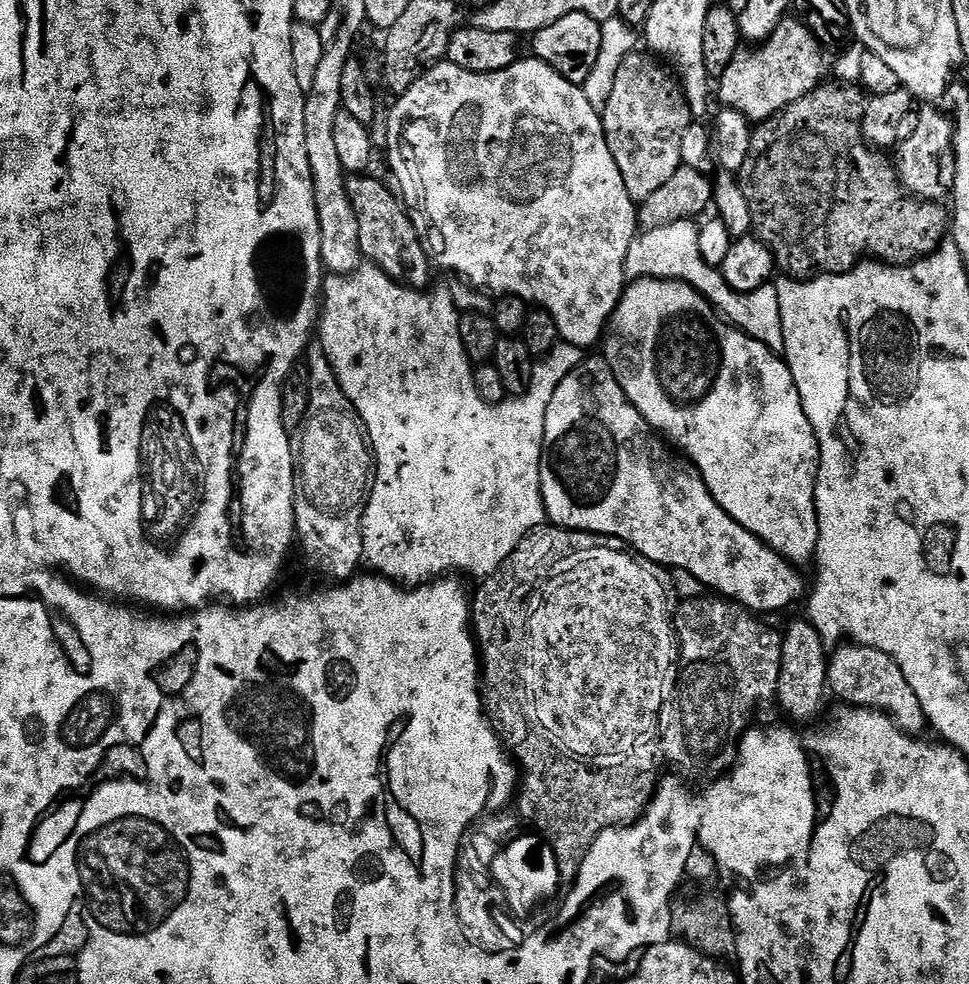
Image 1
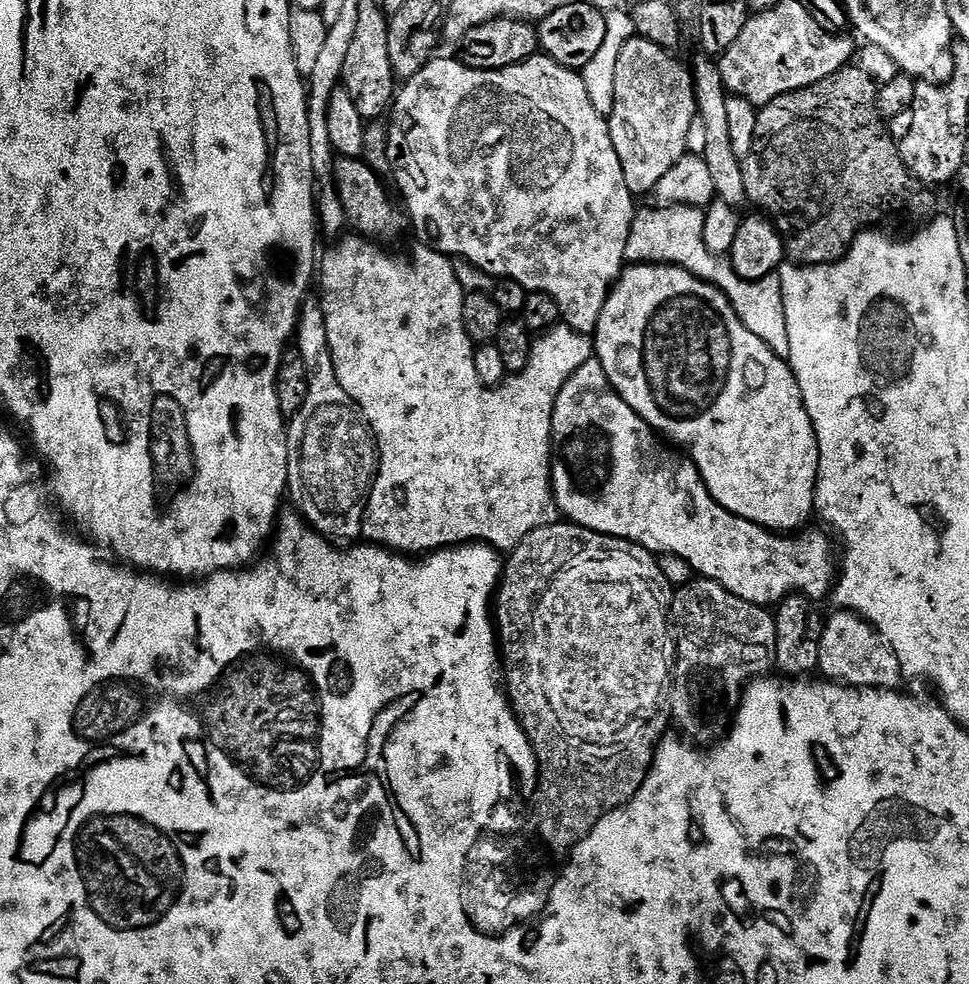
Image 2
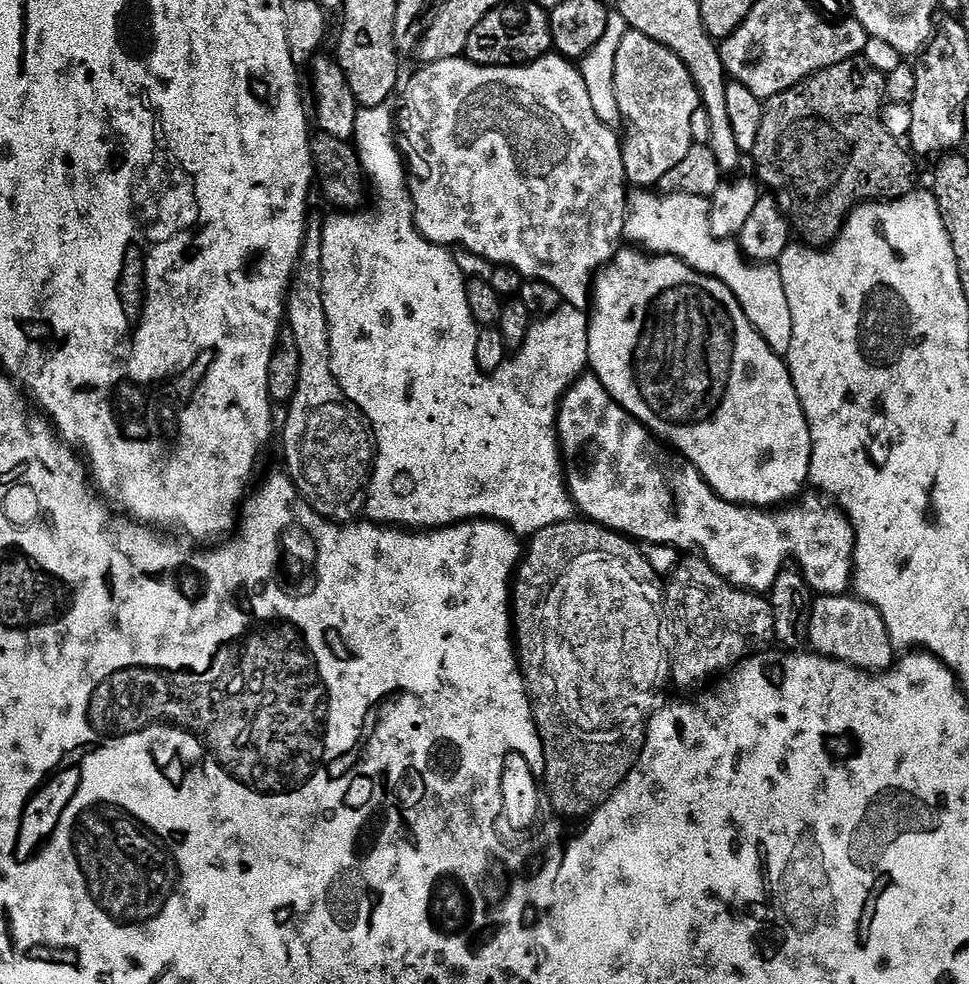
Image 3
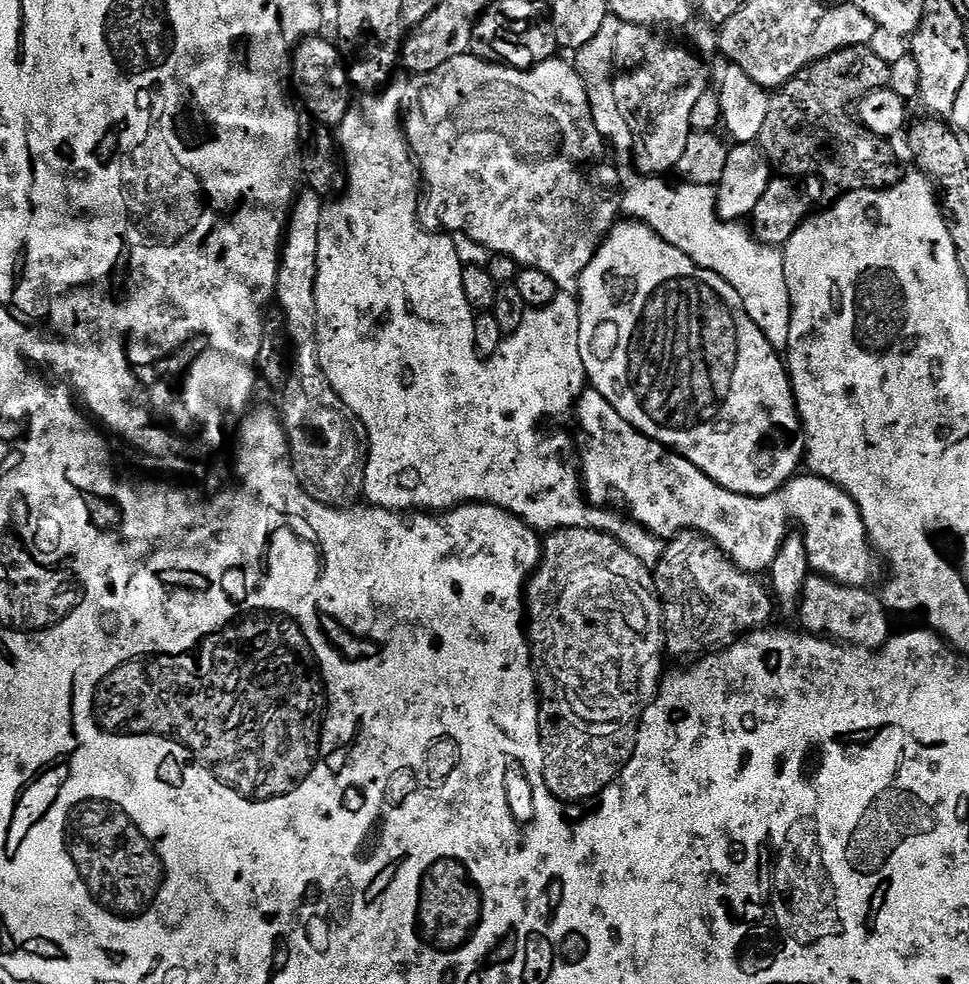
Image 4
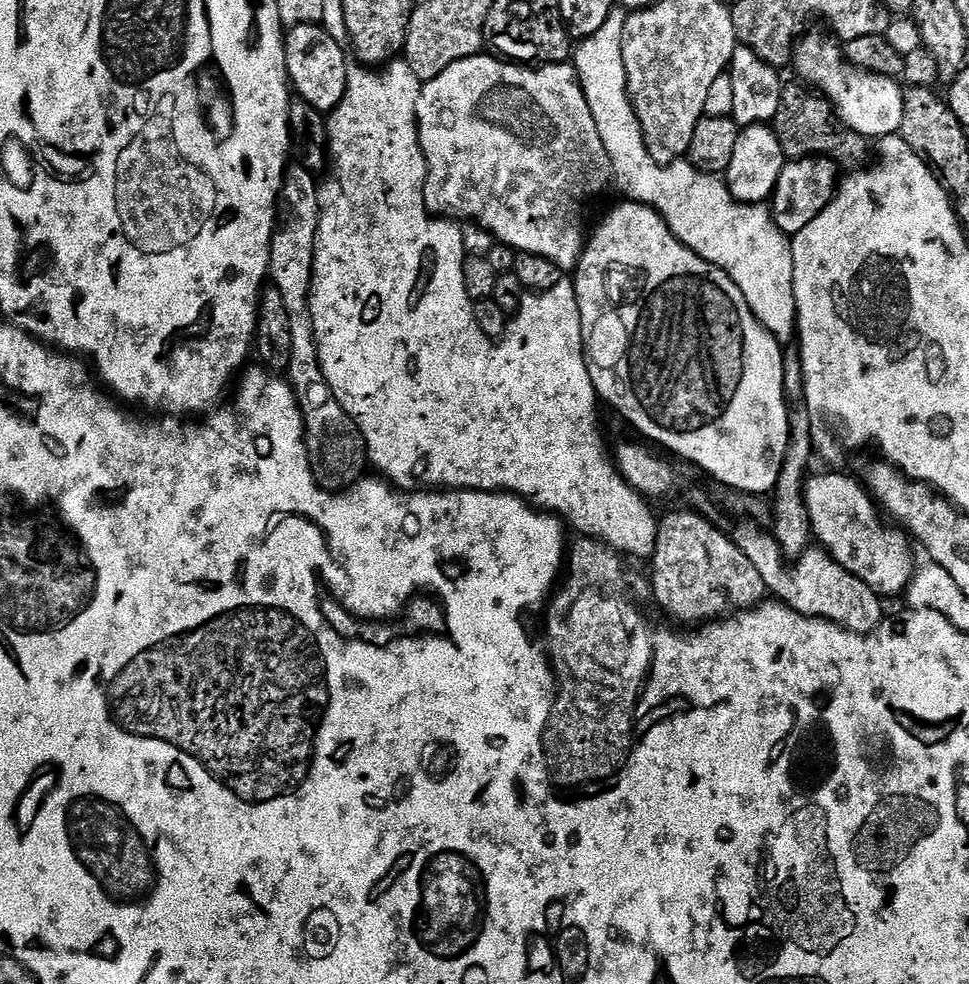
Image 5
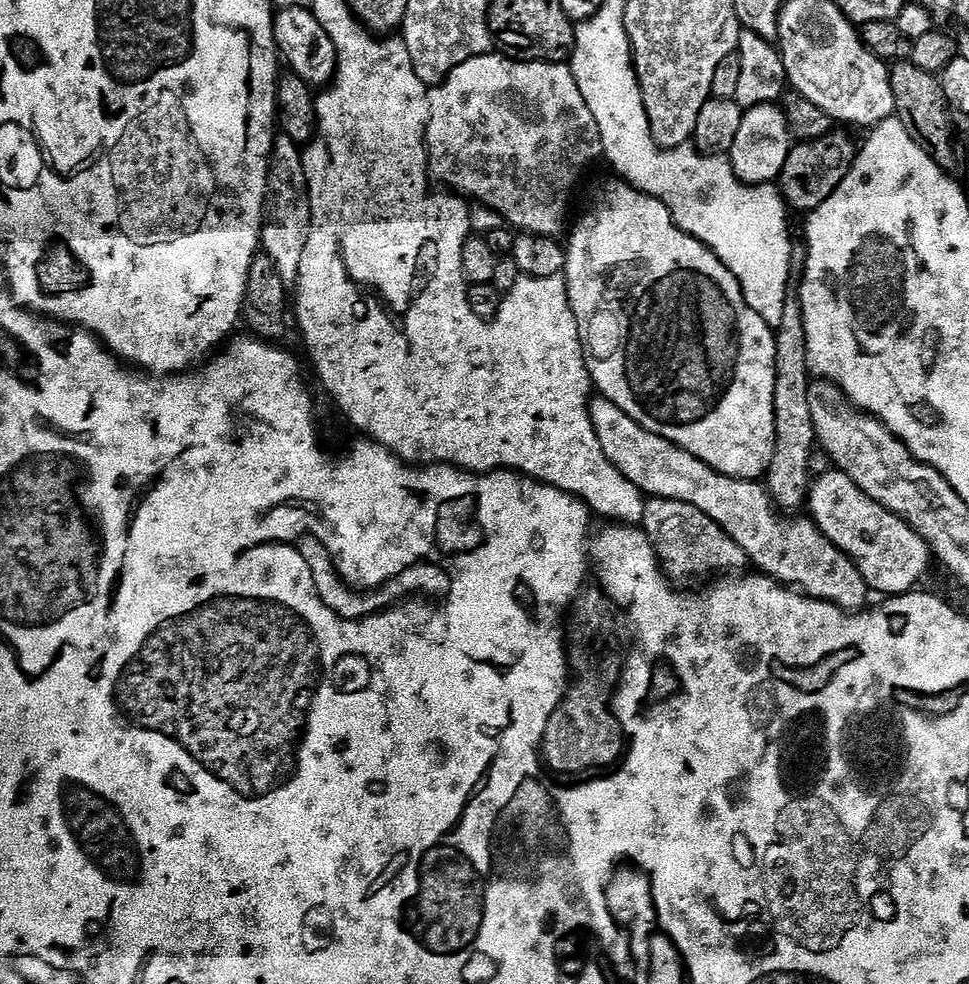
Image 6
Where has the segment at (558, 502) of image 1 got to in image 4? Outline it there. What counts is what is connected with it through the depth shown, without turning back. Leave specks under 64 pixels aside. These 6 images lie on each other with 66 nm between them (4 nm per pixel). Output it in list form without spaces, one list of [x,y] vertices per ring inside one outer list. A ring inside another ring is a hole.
[[[591,386],[585,387],[576,401],[574,420],[580,423],[578,471],[589,505],[608,506],[613,503],[611,500],[620,499],[628,507],[626,512],[631,519],[661,538],[671,538],[677,532],[689,530],[700,532],[709,536],[743,572],[753,574],[764,574],[771,569],[774,558],[780,553],[782,542],[790,531],[788,523],[797,520],[806,546],[808,567],[813,573],[837,580],[840,584],[848,584],[852,588],[865,587],[868,580],[877,574],[880,560],[868,540],[868,531],[854,498],[821,476],[797,474],[783,488],[769,496],[747,496],[731,492],[715,484],[685,456],[665,448],[657,440],[651,440],[633,424],[626,422],[626,418],[622,418],[622,414],[618,414],[618,410],[614,410],[614,406],[610,406],[610,402],[606,402],[606,398],[602,398],[602,394],[598,394],[598,390]]]

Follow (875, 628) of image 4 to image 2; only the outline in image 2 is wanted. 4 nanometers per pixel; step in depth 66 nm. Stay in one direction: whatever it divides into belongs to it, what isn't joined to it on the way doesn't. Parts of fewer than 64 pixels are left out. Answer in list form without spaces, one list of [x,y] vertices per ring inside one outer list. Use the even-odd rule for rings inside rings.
[[[836,610],[833,613],[832,617],[823,621],[819,675],[825,680],[846,684],[849,688],[899,689],[902,681],[900,663],[887,640],[883,640],[857,612]]]

